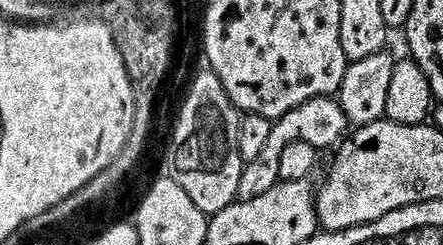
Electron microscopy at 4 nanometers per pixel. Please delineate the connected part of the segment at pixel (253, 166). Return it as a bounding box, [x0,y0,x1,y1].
[244,96,347,185]

